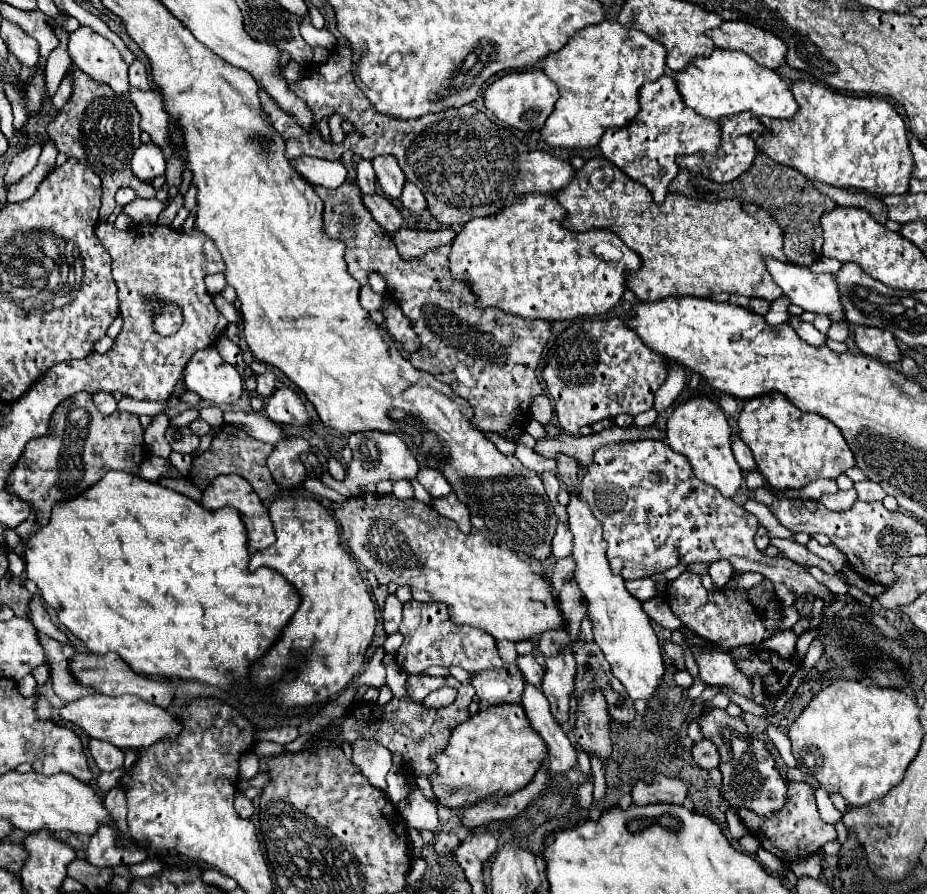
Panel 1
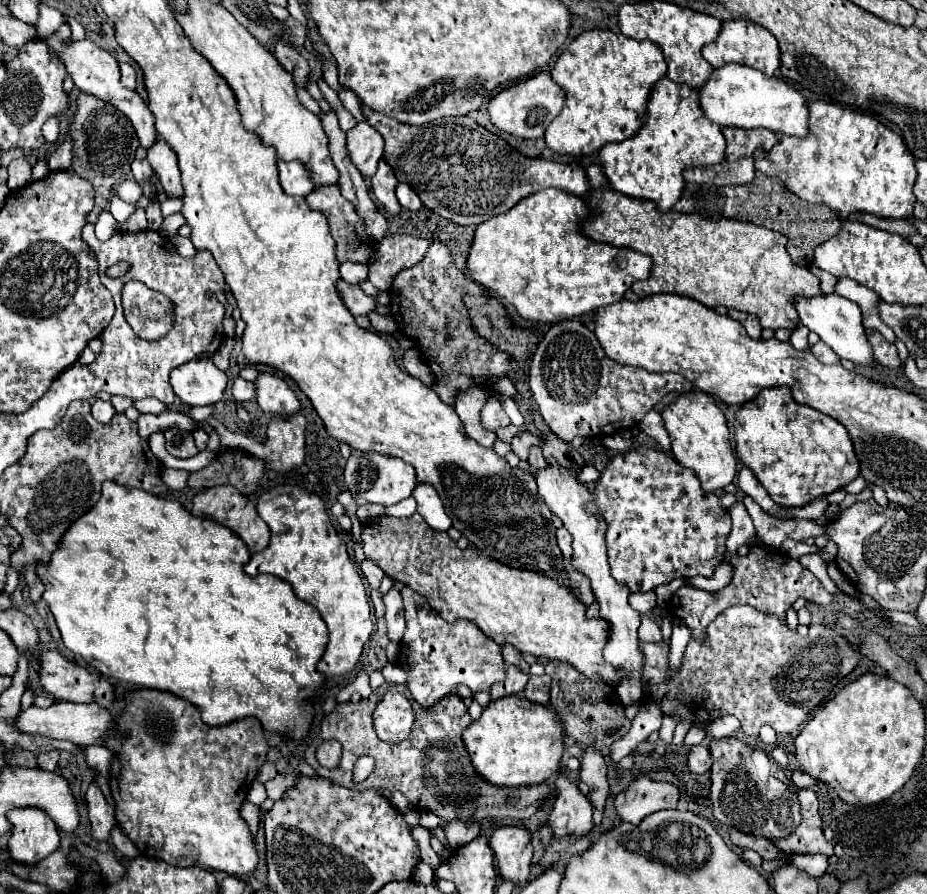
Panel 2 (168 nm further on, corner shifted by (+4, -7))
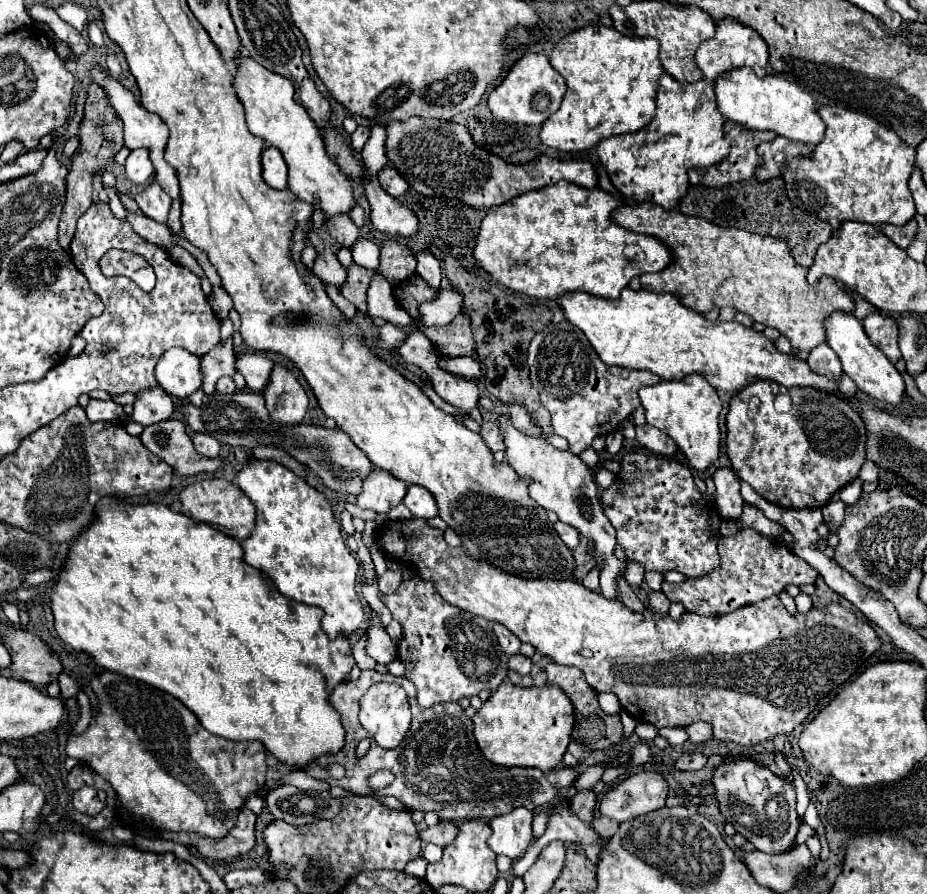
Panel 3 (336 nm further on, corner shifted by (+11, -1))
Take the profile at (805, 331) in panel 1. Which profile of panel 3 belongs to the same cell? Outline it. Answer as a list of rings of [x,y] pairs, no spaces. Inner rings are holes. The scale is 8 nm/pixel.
[[[824,342],[824,344],[818,344],[816,348],[810,350],[808,364],[810,364],[810,368],[812,368],[816,374],[828,376],[828,378],[832,378],[832,380],[840,380],[840,374],[842,374],[840,358],[836,356],[836,352],[834,352],[826,342]]]

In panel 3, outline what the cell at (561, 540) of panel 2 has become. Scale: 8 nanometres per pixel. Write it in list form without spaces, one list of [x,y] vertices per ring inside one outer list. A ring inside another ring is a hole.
[[[556,522],[556,524],[554,524],[554,530],[558,532],[558,536],[562,538],[562,542],[564,542],[570,550],[574,550],[574,548],[576,548],[576,544],[580,542],[578,532],[576,532],[572,526],[564,524],[564,522]]]

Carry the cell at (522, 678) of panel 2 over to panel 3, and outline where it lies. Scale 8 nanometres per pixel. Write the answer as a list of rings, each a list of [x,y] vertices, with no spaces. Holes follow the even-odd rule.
[[[512,654],[512,656],[508,656],[508,668],[514,670],[514,672],[518,672],[520,676],[524,676],[524,674],[530,672],[532,662],[530,662],[530,658],[526,658],[522,654]]]

